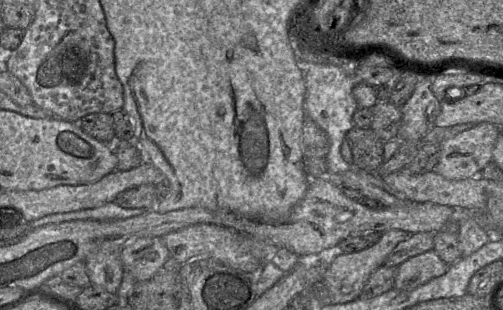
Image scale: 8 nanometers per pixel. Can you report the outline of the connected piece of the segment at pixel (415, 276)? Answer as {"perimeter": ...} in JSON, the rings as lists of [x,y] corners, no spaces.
{"perimeter":[[[434,250],[414,256],[396,268],[394,288],[413,290],[448,270],[447,265]]]}

